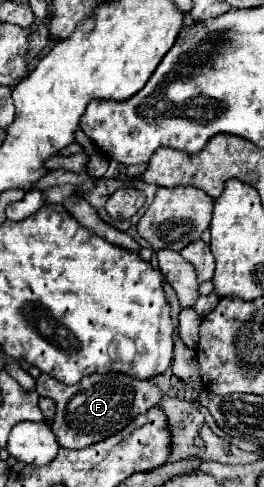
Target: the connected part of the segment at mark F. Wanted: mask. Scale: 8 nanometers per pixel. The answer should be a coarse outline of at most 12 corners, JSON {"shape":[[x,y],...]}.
{"shape":[[46,373],[58,443],[84,449],[158,405],[152,381],[124,373],[64,385]]}

